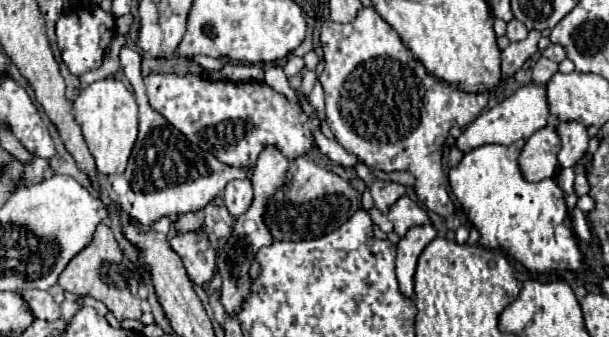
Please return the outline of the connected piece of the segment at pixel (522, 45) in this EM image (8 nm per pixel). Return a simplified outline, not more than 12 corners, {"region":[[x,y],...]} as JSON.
{"region":[[529,31],[527,39],[501,51],[503,79],[537,53],[541,33]]}

